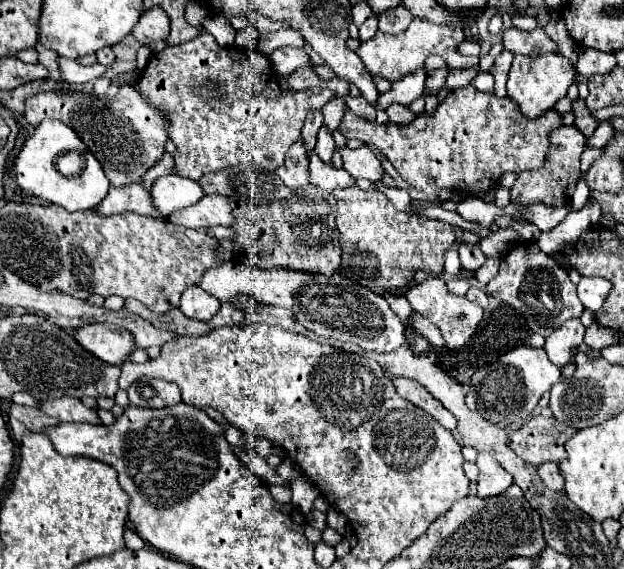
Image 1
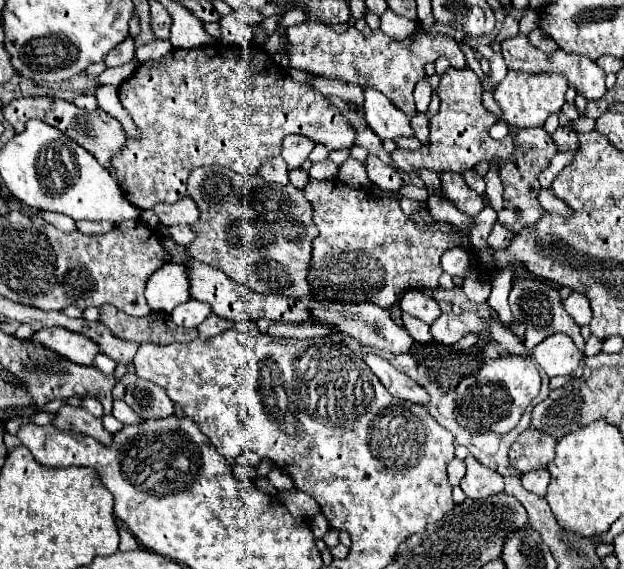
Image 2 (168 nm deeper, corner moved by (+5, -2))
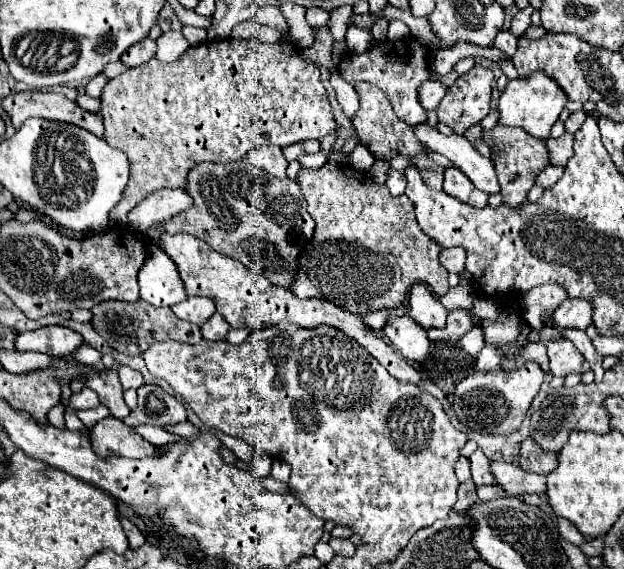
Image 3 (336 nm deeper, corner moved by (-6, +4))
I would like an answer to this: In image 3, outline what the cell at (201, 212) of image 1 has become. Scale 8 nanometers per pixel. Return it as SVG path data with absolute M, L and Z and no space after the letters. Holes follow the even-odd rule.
M161 189L151 193L129 213L129 225L145 233L155 223L171 219L183 209L191 209L191 195L185 189Z

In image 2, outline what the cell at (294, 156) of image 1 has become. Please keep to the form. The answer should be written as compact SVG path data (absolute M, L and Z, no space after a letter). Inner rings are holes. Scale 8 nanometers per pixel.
M272 157L268 161L264 161L258 169L258 175L266 181L272 181L272 183L280 183L280 185L288 185L288 167L284 163L282 157Z

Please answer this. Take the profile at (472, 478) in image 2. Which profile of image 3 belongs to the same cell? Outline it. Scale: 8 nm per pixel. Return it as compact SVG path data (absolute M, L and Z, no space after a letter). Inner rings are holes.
M477 449L469 457L469 461L471 461L471 473L473 473L475 485L495 485L495 477L491 477L491 463L481 449Z

